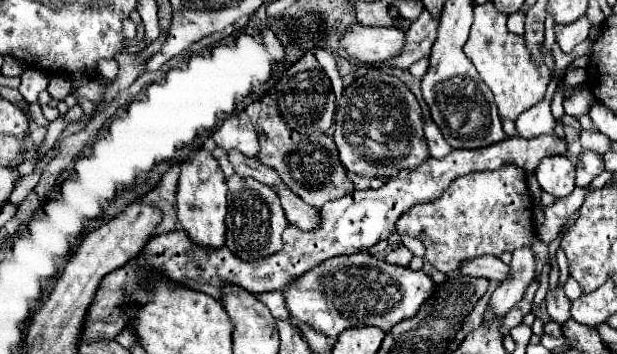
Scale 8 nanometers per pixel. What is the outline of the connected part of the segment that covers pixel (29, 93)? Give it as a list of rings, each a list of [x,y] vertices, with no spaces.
[[[27,69],[21,75],[21,95],[25,101],[33,103],[37,101],[37,95],[47,89],[49,85],[49,73],[41,71],[41,69]]]

